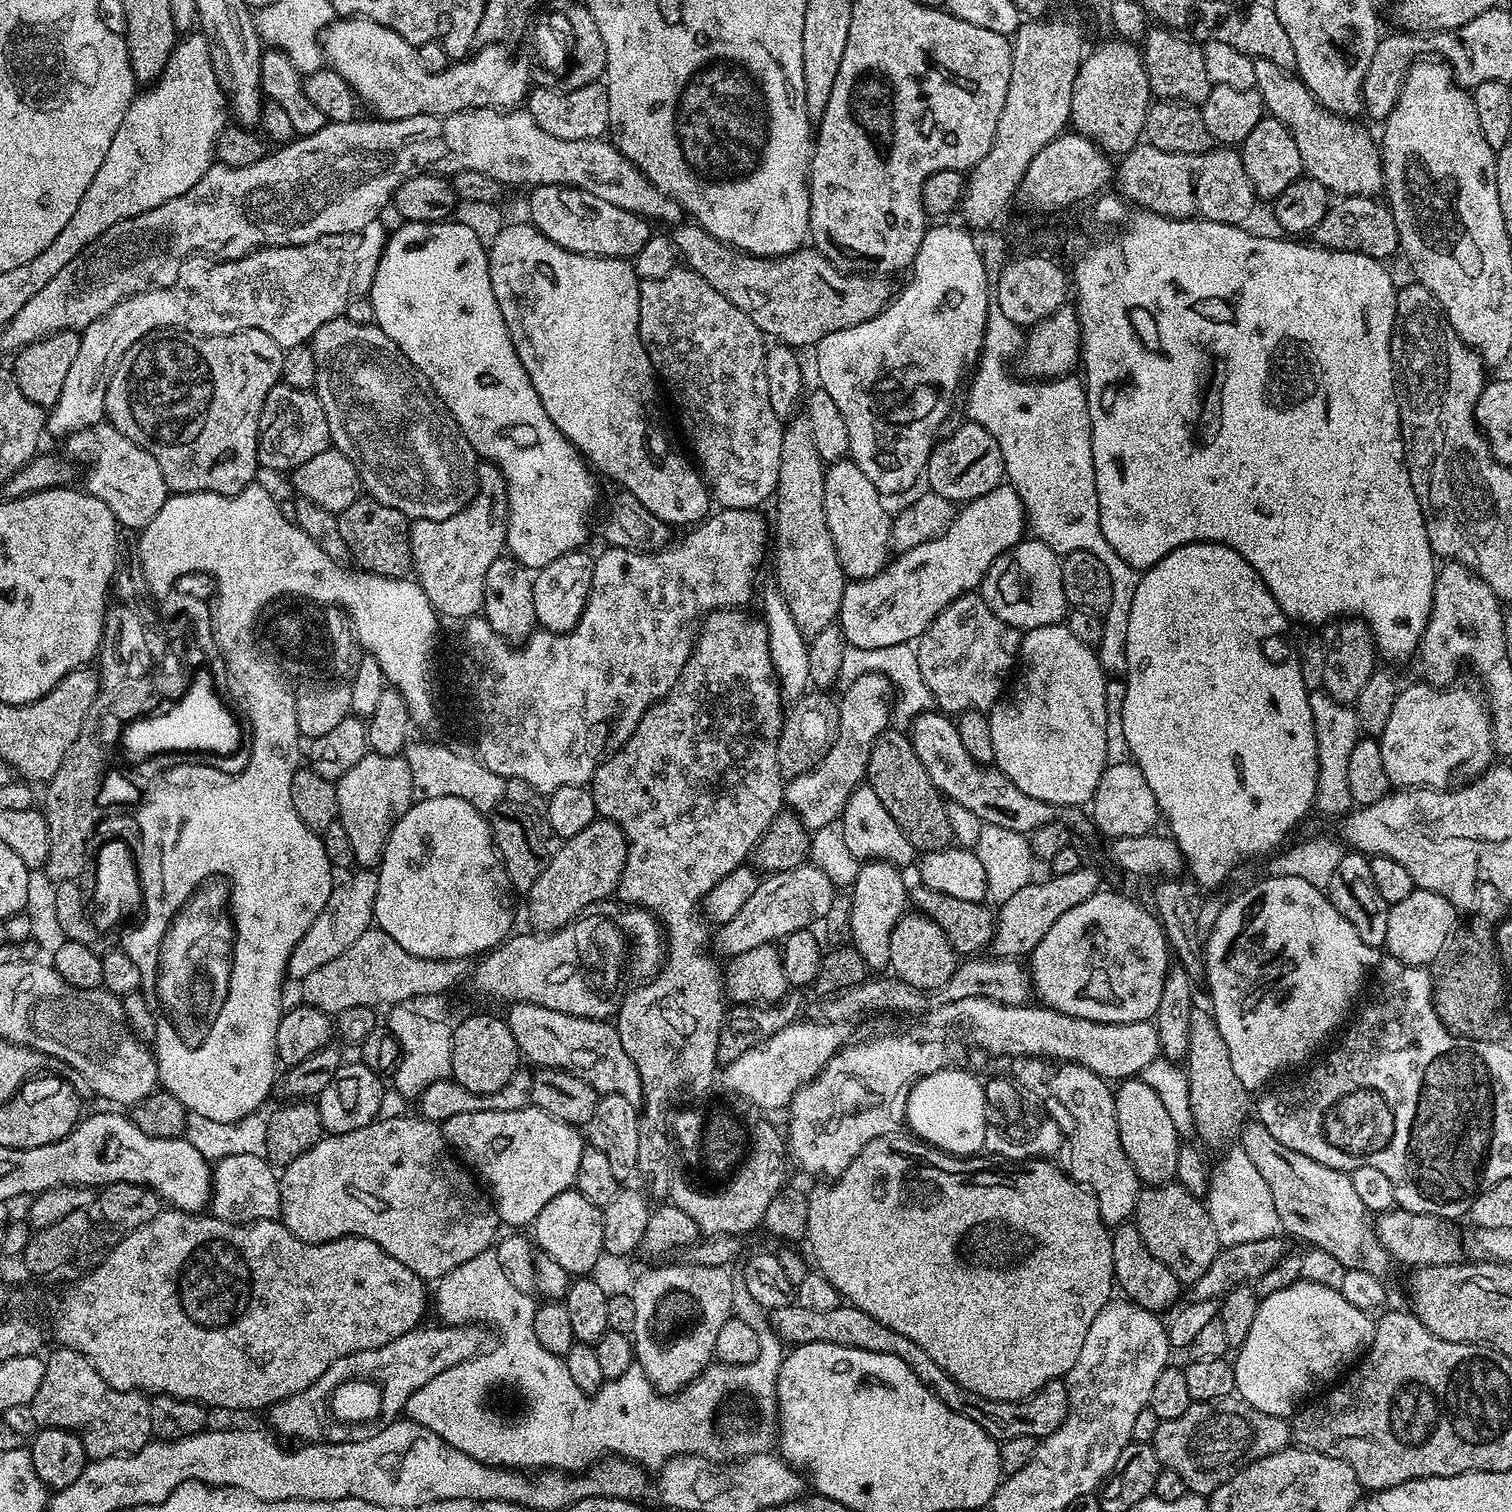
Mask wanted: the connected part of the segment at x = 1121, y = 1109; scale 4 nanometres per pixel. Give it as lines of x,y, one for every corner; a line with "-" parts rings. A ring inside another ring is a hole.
1129,1078
1115,1089
1116,1117
1122,1150
1130,1158
1134,1170
1145,1185
1167,1184
1175,1177
1182,1132
1174,1126
1174,1118
1162,1106
1162,1099
1141,1078

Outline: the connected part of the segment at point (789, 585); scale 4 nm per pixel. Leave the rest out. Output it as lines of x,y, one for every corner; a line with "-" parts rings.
798,414
784,427
778,482
774,493
774,568
777,591
783,594
795,626
806,638
816,637
838,617
848,579
838,562
825,514
824,461
814,445
809,418

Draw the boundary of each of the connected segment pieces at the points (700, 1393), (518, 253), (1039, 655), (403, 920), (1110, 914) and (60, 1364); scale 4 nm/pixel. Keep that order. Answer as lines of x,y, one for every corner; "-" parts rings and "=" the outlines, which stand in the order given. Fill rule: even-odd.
495,1251
462,1262
462,1266
442,1277
438,1287
434,1292
434,1312
436,1308
445,1325
483,1322
496,1330
498,1343
489,1356
450,1366
450,1370
430,1378
406,1401
403,1411
407,1419
430,1429
454,1450
462,1450
462,1454
470,1454
470,1458
483,1464
576,1474
605,1454
615,1454
645,1470
659,1470
678,1450
710,1442
696,1436
696,1432
712,1432
712,1404
704,1404
704,1400
708,1396
720,1400
720,1388
728,1396
728,1388
740,1388
748,1380
748,1376
729,1370
728,1365
713,1362
703,1375
705,1381
712,1380
710,1384
691,1383
678,1393
665,1394
657,1392
644,1371
634,1366
589,1394
575,1385
563,1359
550,1354
550,1350
542,1350
538,1338
534,1338
537,1301
506,1278
-
503,1384
528,1403
528,1412
500,1417
484,1405
492,1391
=
510,222
505,223
501,232
495,238
491,247
488,248
488,269
490,270
490,286
494,286
494,298
498,298
498,310
502,310
502,318
506,322
506,326
508,327
508,333
510,334
510,338
514,342
514,350
518,354
518,358
522,362
522,366
526,370
526,374
530,378
530,382
534,386
534,390
538,392
538,398
542,402
542,406
546,410
546,414
550,418
550,422
554,422
554,426
557,428
563,436
570,441
575,448
578,449
580,455
584,457
585,460
588,461
589,465
601,477
609,476
610,479
613,480
616,484
621,484
620,488
623,489
625,493
633,495
634,498
638,500
646,508
646,510
650,510
654,517
661,520
662,523
669,526
676,526
676,524
688,524
684,526
692,526
697,522
705,519
709,515
710,507
708,508
708,504
710,505
710,488
706,483
705,477
701,475
698,471
696,473
696,468
691,464
690,461
687,460
686,457
683,456
680,452
675,452
674,449
671,448
670,445
664,441
664,436
660,432
652,432
652,399
656,396
656,384
658,377
655,372
652,370
652,363
650,362
650,358
646,354
646,350
644,349
644,343
642,342
642,338
640,337
640,286
641,279
636,274
635,267
628,260
619,260
618,258
606,258
605,256
587,256
586,254
578,254
577,252
568,252
562,246
558,246
554,242
550,242
550,238
546,238
543,234
536,229
531,222
523,222
524,224
510,224
=
1067,623
1051,624
1050,626
1038,626
1027,629
1020,637
1020,654
1018,657
1018,672
1021,676
1015,677
1016,685
1011,685
1010,691
1003,698
996,701
996,705
987,713
991,731
991,741
994,748
994,764
1002,774
1006,776
1022,793
1030,798
1041,799
1042,802
1057,806
1081,806
1087,805
1096,792
1098,782
1102,778
1104,769
1108,764
1106,754
1106,738
1108,737
1108,719
1106,718
1106,686
1109,677
1104,676
1104,668
1096,657
1097,649
1093,645
1074,638
1074,634
1068,629
=
426,798
417,799
411,808
402,814
400,821
394,826
390,838
384,847
384,857
380,860
380,866
376,872
378,878
378,894
374,902
374,924
382,929
402,950
414,954
418,958
427,960
468,960
472,956
479,957
487,954
493,948
503,944
508,939
512,928
512,899
514,893
508,882
508,875
500,856
496,853
496,846
492,843
492,825
486,819
485,813
479,812
470,802
462,802
462,798
=
1099,890
1092,897
1086,898
1078,906
1062,914
1054,926
1045,934
1045,937
1038,942
1037,946
1030,955
1030,975
1032,978
1032,990
1035,999
1043,1007
1053,1008
1062,1014
1070,1014
1074,1018
1086,1018
1090,1022
1114,1022
1115,1024
1125,1024
1126,1022
1138,1022
1139,1020
1151,1021
1159,1008
1159,1002
1162,997
1163,983
1166,982
1166,976
1170,965
1170,945
1167,934
1164,933
1164,925
1160,923
1155,915
1149,909
1144,909
1136,900
1131,900
1128,896
1123,896
1120,892
1105,892
=
63,1346
55,1350
52,1357
47,1357
38,1394
32,1399
36,1425
73,1432
82,1442
89,1461
122,1456
149,1444
153,1439
149,1397
141,1391
114,1390
81,1352

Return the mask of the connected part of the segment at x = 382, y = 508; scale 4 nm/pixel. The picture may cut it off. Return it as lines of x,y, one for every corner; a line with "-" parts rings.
361,498
354,506
346,506
336,517
342,542
346,542
349,553
361,569
376,576
407,577
413,571
412,551
410,550
409,517
398,510
371,498

